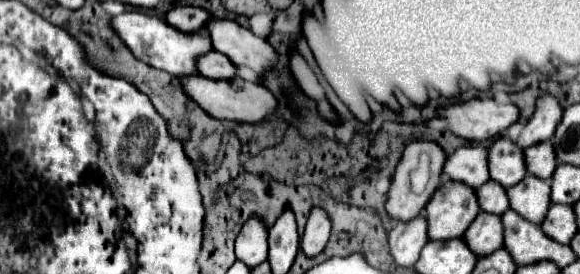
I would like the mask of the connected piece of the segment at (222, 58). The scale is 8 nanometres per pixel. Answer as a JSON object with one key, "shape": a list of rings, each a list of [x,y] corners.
{"shape":[[[211,51],[203,55],[197,63],[199,73],[209,79],[235,79],[237,77],[237,67],[227,59],[227,55],[219,51]]]}

